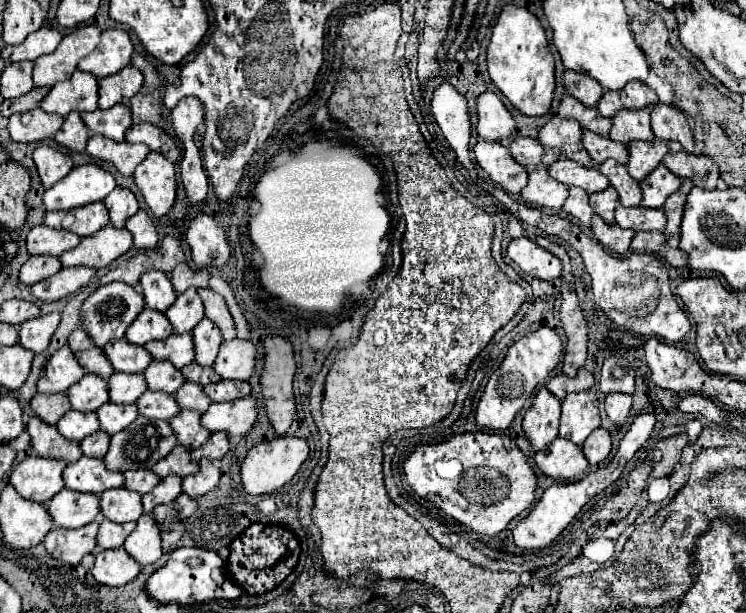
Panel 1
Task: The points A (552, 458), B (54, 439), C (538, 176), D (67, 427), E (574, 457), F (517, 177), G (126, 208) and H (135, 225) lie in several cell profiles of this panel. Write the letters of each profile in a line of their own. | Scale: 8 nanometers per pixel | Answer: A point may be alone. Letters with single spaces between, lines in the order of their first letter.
A E
B
C
D
F
G
H

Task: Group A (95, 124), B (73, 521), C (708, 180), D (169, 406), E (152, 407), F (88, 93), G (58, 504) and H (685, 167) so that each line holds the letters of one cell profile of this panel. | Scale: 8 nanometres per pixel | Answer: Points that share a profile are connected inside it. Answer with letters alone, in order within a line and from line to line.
A
B G
C H
D E
F

